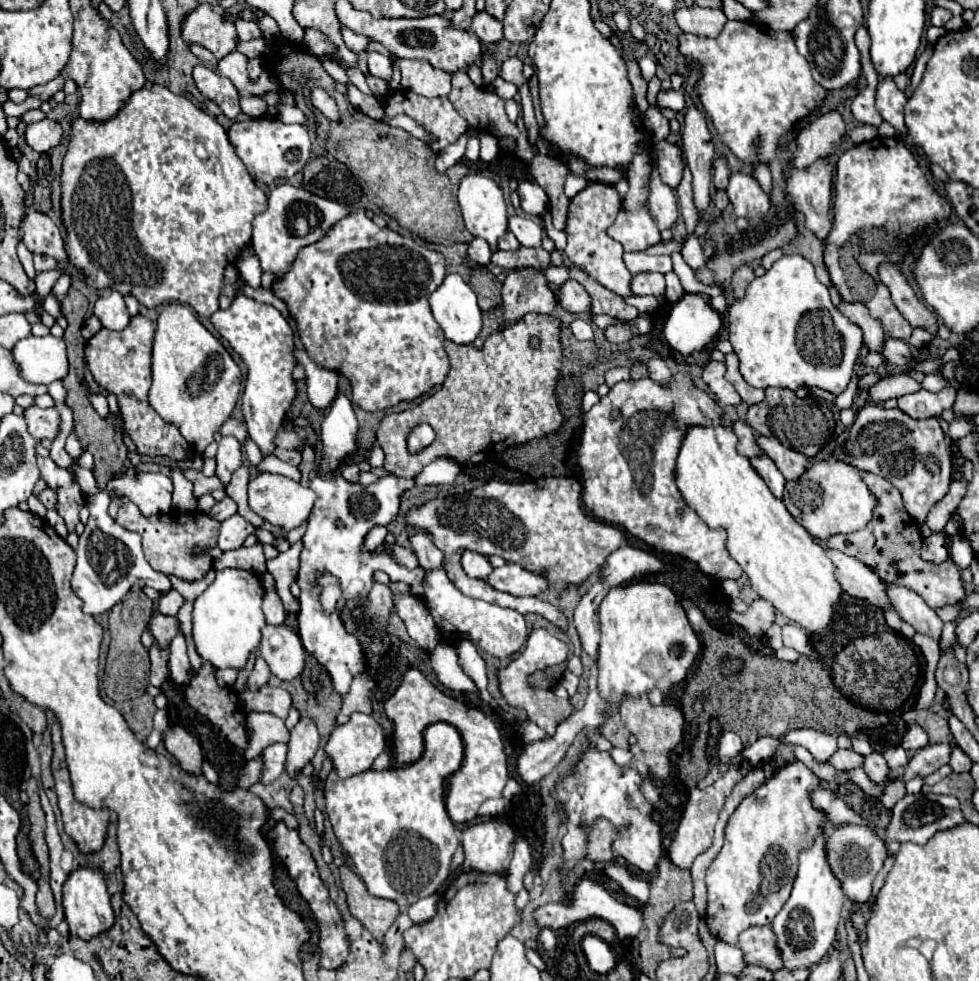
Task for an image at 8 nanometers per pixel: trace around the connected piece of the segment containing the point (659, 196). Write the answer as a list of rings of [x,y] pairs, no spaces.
[[[655,167],[651,177],[651,197],[647,199],[647,207],[651,209],[651,213],[655,213],[655,221],[661,227],[661,231],[667,227],[673,227],[677,219],[677,197],[675,197],[675,191],[659,179],[659,173]]]

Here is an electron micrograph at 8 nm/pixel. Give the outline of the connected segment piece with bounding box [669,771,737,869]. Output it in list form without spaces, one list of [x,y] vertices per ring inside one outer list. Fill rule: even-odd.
[[[729,771],[721,779],[717,779],[711,787],[707,787],[707,789],[693,789],[689,793],[689,801],[685,805],[683,819],[679,823],[679,829],[677,829],[677,837],[675,837],[675,841],[671,843],[671,849],[669,849],[669,857],[671,857],[671,861],[673,861],[673,865],[677,869],[689,869],[693,859],[711,845],[713,827],[717,823],[717,815],[719,815],[719,811],[721,811],[721,807],[725,803],[725,797],[731,793],[735,781],[737,781],[737,773]]]

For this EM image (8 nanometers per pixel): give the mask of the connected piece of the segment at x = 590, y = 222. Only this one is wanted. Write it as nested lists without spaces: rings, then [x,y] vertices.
[[[595,181],[587,185],[583,191],[579,191],[571,199],[571,207],[569,207],[569,219],[565,227],[565,231],[569,233],[569,239],[567,239],[565,255],[571,263],[581,267],[587,275],[597,279],[603,287],[611,289],[617,295],[631,295],[631,287],[629,287],[631,273],[623,265],[623,246],[613,241],[611,237],[607,237],[605,233],[605,229],[615,223],[619,209],[621,209],[621,199],[613,185]]]

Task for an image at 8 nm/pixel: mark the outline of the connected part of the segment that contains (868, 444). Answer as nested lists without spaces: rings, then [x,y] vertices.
[[[867,405],[857,413],[855,423],[835,439],[835,443],[831,459],[843,461],[859,471],[875,473],[893,483],[903,495],[905,509],[919,525],[925,523],[929,511],[949,489],[951,453],[937,417],[917,421],[899,409]]]

